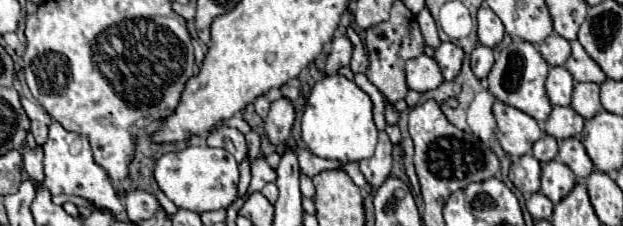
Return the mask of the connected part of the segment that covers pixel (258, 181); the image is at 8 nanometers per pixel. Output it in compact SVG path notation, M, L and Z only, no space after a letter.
M255 158L251 162L251 174L253 174L251 190L261 190L267 182L273 182L277 178L275 170L265 162L265 158Z

